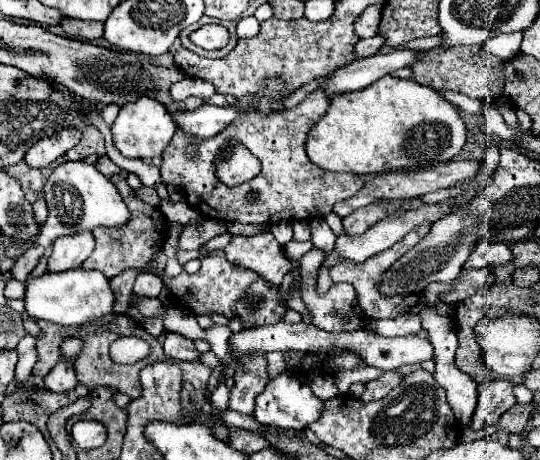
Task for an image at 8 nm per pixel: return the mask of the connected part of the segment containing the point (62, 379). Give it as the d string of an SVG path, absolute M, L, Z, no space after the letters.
M68 360L58 362L48 372L44 382L46 382L46 388L52 390L52 392L68 392L68 390L72 390L78 384L78 380L74 376L74 368L72 368L72 364Z

